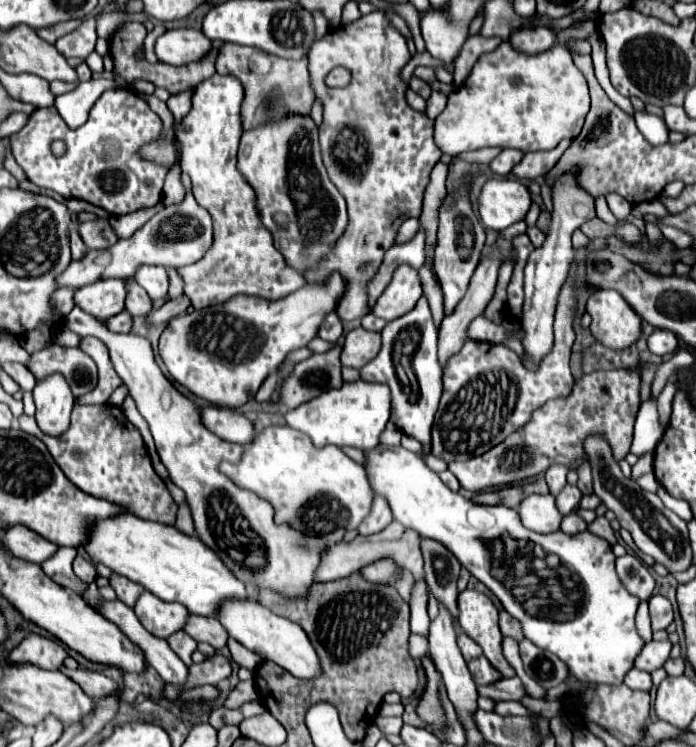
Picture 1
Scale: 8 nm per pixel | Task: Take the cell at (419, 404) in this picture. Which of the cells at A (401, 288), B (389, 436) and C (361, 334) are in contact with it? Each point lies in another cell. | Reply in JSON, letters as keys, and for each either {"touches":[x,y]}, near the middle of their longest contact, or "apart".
{"A":{"touches":[408,312]},"B":{"touches":[396,427]},"C":{"touches":[378,352]}}

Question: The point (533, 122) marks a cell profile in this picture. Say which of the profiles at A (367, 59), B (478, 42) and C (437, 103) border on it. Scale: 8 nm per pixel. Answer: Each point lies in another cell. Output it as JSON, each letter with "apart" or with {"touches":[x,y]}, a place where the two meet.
{"A":{"touches":[433,137]},"B":{"touches":[476,62]},"C":{"touches":[443,109]}}

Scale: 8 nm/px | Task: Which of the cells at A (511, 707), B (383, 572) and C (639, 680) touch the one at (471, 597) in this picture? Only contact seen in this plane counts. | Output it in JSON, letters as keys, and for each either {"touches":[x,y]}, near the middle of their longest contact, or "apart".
{"A":"apart","B":"apart","C":"apart"}

